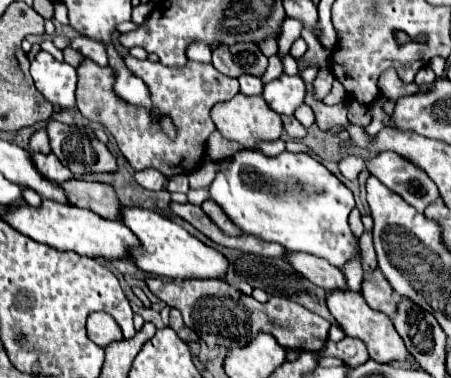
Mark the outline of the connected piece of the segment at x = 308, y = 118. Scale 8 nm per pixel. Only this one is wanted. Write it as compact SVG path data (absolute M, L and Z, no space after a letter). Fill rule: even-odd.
M308 105L298 107L298 109L296 109L296 119L308 129L308 127L314 123L314 111L312 111L312 107L308 107Z

